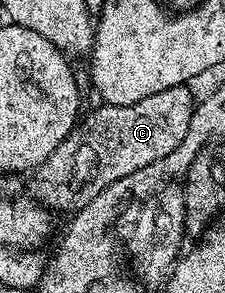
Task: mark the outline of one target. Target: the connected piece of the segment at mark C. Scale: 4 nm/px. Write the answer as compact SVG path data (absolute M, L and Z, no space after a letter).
M174 85L132 105L99 103L92 113L84 112L57 151L33 171L34 200L48 211L74 215L89 199L101 195L105 187L117 183L117 179L125 179L125 175L165 159L169 151L177 151L197 108L197 97L189 90L187 85Z

